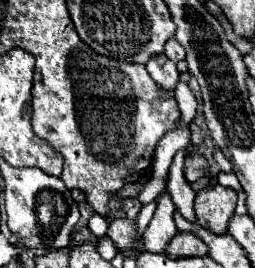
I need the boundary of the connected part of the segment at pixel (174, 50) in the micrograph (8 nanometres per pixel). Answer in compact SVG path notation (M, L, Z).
M170 39L170 41L166 43L164 53L166 53L166 57L168 57L170 61L174 61L174 63L178 63L178 61L182 61L182 59L186 57L184 47L182 47L182 45L180 45L176 39Z

